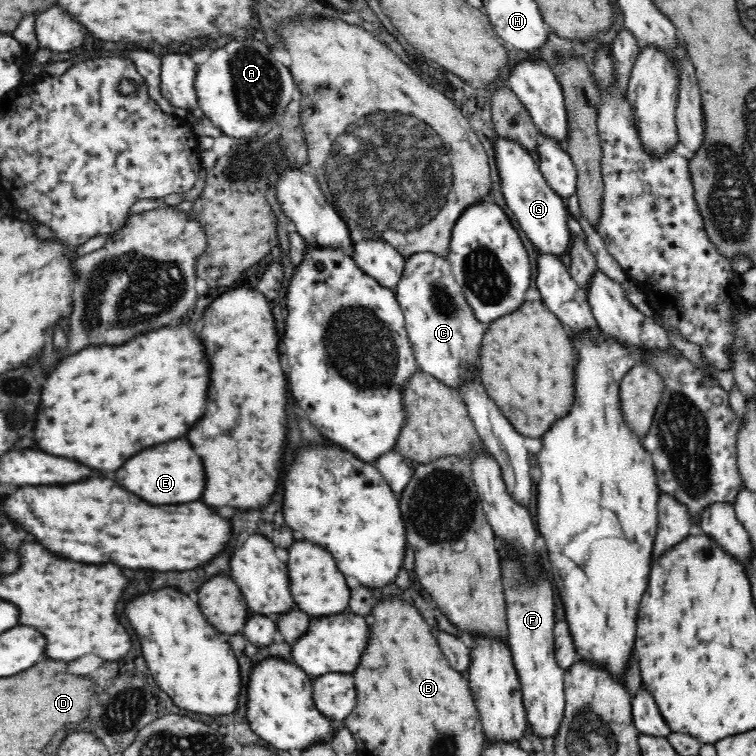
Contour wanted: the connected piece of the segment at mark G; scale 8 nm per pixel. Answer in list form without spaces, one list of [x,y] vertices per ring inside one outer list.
[[[496,138],[496,162],[501,178],[501,189],[508,209],[514,215],[520,230],[542,256],[556,256],[568,265],[568,252],[573,244],[569,228],[569,212],[562,201],[548,186],[539,165],[519,144]]]

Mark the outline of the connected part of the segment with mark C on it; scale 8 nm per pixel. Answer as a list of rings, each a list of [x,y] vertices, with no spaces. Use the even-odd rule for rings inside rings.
[[[429,252],[414,254],[405,263],[402,279],[394,293],[405,318],[418,370],[461,395],[462,388],[476,370],[486,330],[454,279],[450,262]]]

